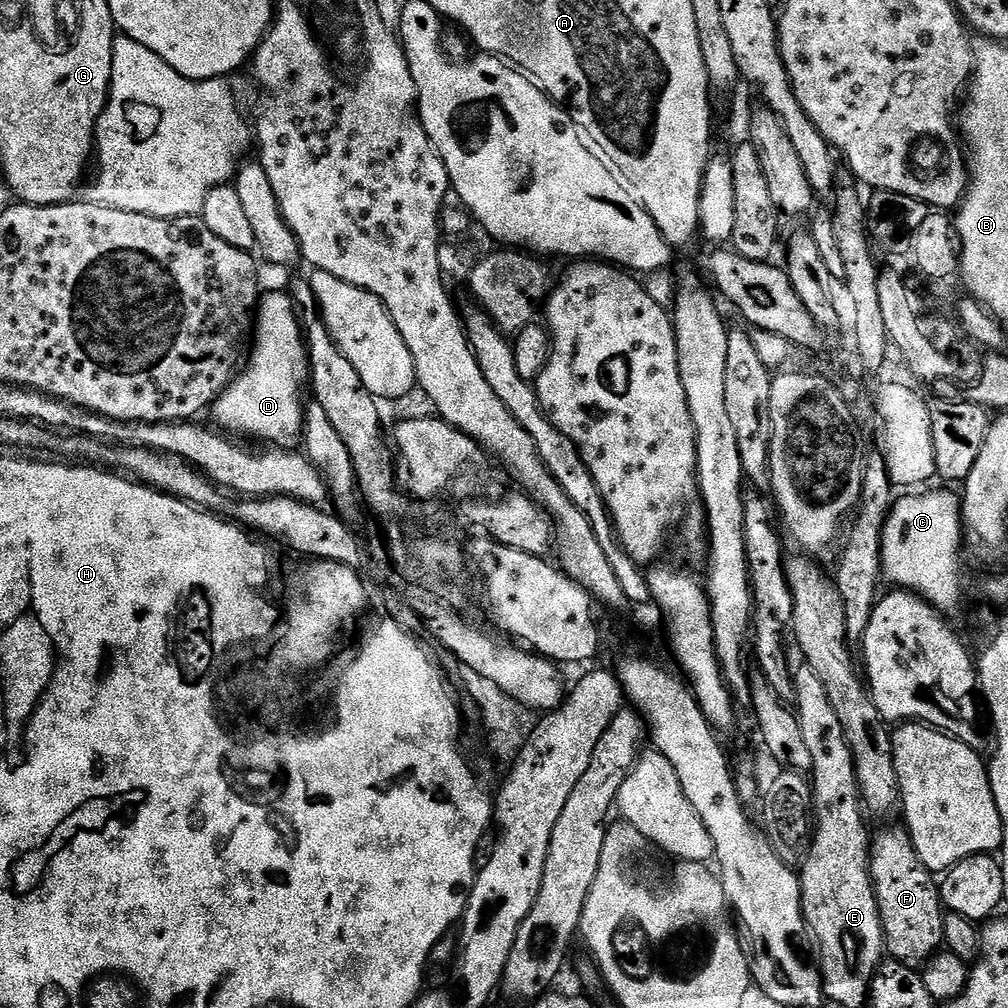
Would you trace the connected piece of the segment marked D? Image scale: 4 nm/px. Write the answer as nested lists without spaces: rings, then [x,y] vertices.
[[[265,291],[254,313],[250,355],[228,389],[211,405],[210,413],[221,424],[219,427],[233,437],[249,436],[252,440],[265,440],[268,446],[295,449],[302,440],[306,407],[305,401],[300,401],[300,391],[305,391],[308,379],[308,349],[298,309],[287,291]]]

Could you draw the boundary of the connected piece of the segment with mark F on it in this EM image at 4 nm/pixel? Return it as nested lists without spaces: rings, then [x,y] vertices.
[[[903,827],[884,828],[871,837],[868,873],[872,876],[872,888],[876,891],[880,918],[884,922],[887,955],[909,966],[931,961],[944,944],[946,914],[940,903],[937,881],[918,858],[912,839]]]

